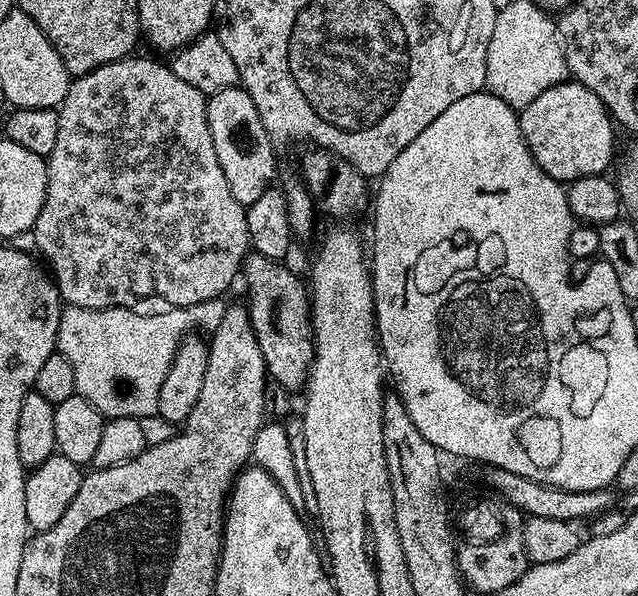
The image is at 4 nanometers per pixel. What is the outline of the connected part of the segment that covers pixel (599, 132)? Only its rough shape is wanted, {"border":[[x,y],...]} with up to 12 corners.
{"border":[[565,82],[519,109],[522,138],[550,178],[607,173],[608,109]]}

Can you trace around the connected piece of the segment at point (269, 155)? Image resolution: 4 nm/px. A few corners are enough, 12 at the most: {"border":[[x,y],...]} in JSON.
{"border":[[242,86],[207,97],[210,138],[245,206],[273,187],[277,152]]}

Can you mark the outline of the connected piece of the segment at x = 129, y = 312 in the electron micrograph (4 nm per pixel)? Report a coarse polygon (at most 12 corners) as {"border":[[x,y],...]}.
{"border":[[223,299],[65,307],[56,346],[101,416],[150,418],[172,355]]}

